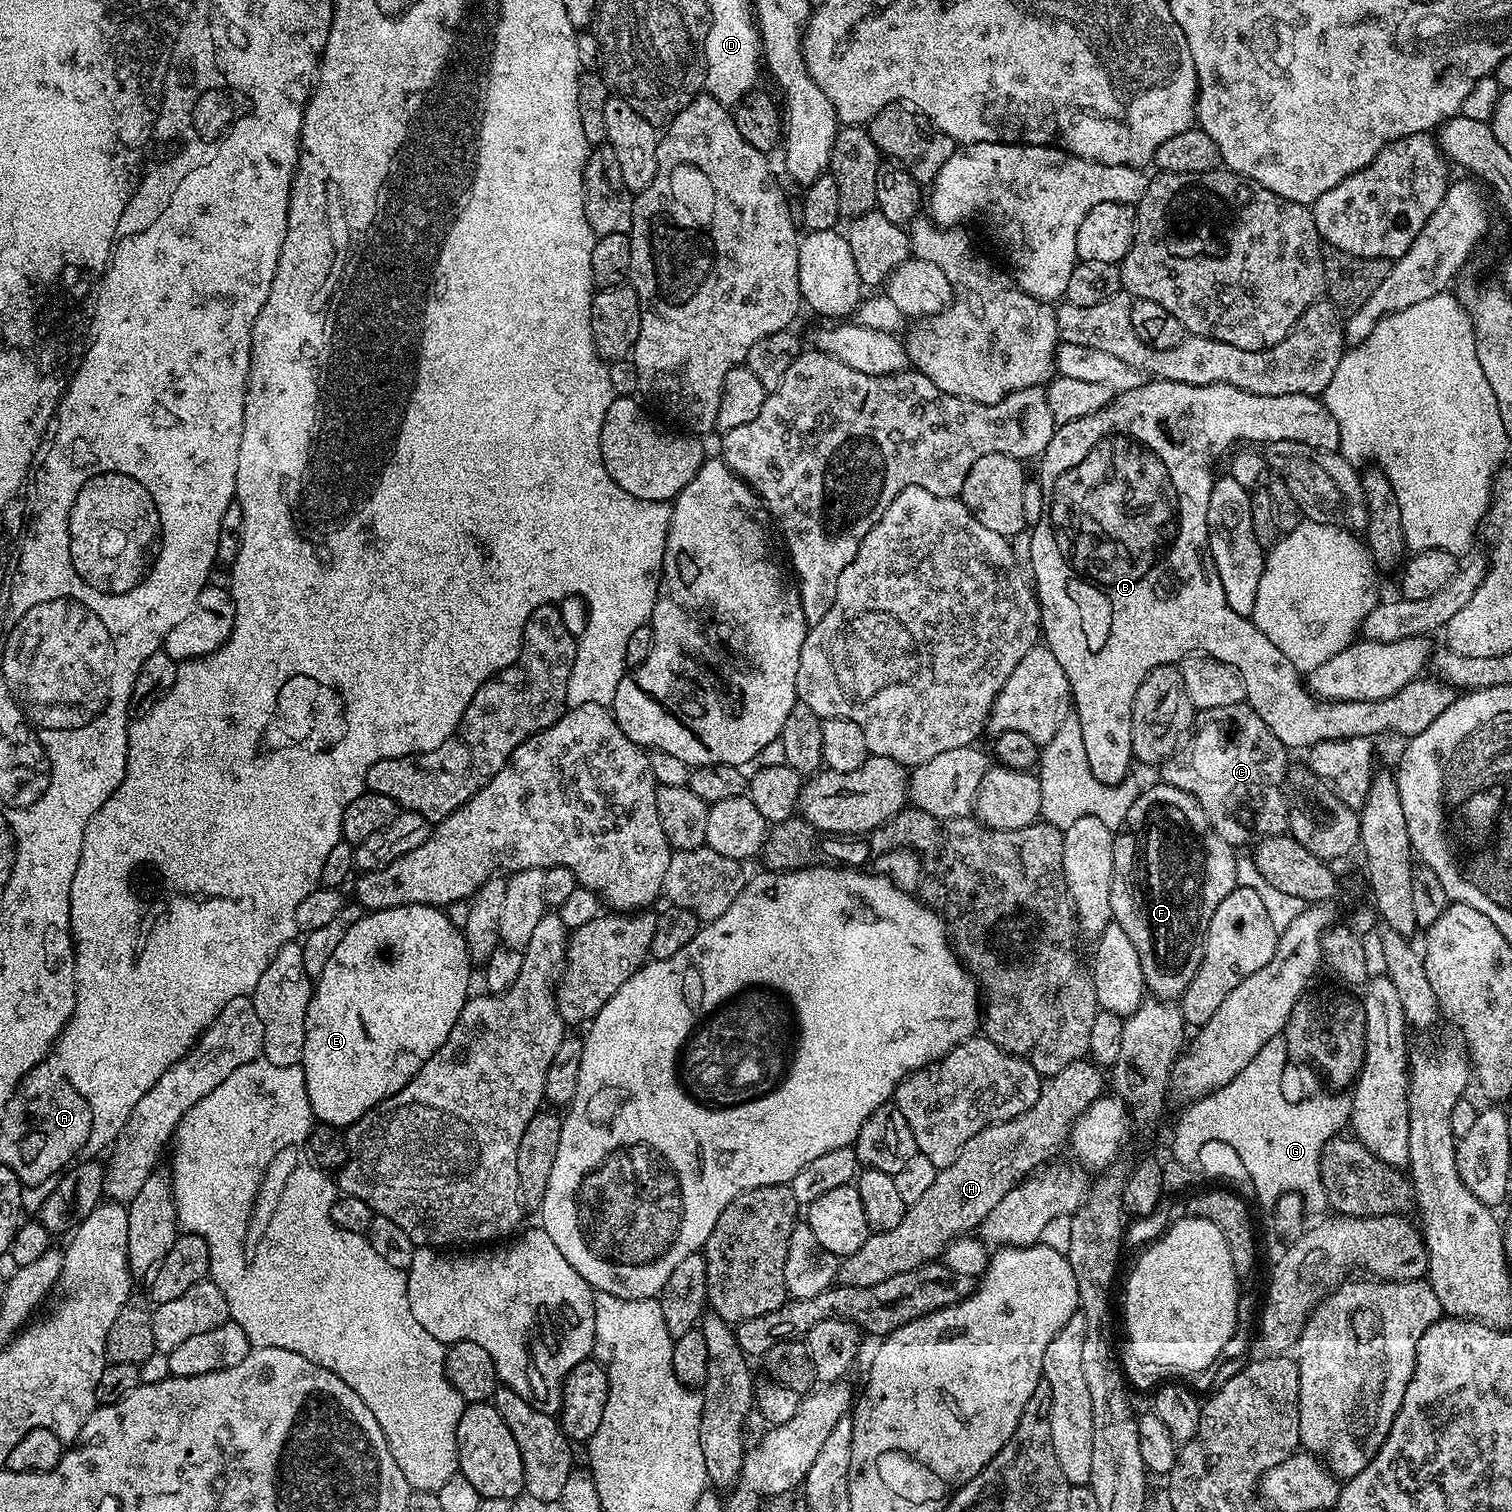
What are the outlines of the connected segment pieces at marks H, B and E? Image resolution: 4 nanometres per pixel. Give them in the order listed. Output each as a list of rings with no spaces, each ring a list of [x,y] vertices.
[[[1088,1058],[1070,1062],[1066,1070],[1058,1070],[1058,1074],[1047,1077],[1038,1102],[1034,1102],[1030,1110],[1013,1120],[978,1130],[978,1134],[958,1150],[954,1162],[937,1171],[934,1183],[924,1191],[922,1198],[905,1207],[902,1222],[898,1222],[894,1230],[872,1232],[854,1254],[843,1257],[839,1283],[878,1286],[878,1282],[886,1282],[886,1278],[894,1278],[894,1274],[906,1274],[906,1270],[943,1257],[949,1242],[979,1229],[986,1214],[1006,1198],[1010,1189],[1033,1175],[1041,1167],[1039,1164],[1050,1159],[1063,1144],[1065,1147],[1072,1123],[1100,1099],[1105,1088],[1105,1073]]]
[[[1155,378],[1149,379],[1142,386],[1138,386],[1138,390],[1126,390],[1125,392],[1115,393],[1114,399],[1102,410],[1098,410],[1094,414],[1090,414],[1086,418],[1078,418],[1074,422],[1066,422],[1059,425],[1056,433],[1050,438],[1050,442],[1046,446],[1043,456],[1039,457],[1038,464],[1040,464],[1040,475],[1038,481],[1041,486],[1042,492],[1042,510],[1041,520],[1037,522],[1036,526],[1031,529],[1032,541],[1028,544],[1028,560],[1032,563],[1032,572],[1030,568],[1030,580],[1034,585],[1036,594],[1036,601],[1040,603],[1040,631],[1042,633],[1043,643],[1054,654],[1054,658],[1058,658],[1058,666],[1062,666],[1062,670],[1068,679],[1068,687],[1070,689],[1070,700],[1076,703],[1074,715],[1076,721],[1082,726],[1082,742],[1086,742],[1086,762],[1090,762],[1090,770],[1094,774],[1094,778],[1098,778],[1101,783],[1109,786],[1117,786],[1124,780],[1124,775],[1128,772],[1128,767],[1134,764],[1134,757],[1132,755],[1132,739],[1130,738],[1130,718],[1132,717],[1132,707],[1134,706],[1134,698],[1138,694],[1138,686],[1146,678],[1146,674],[1150,674],[1150,670],[1154,670],[1163,664],[1176,664],[1184,659],[1185,656],[1199,654],[1201,656],[1212,656],[1218,662],[1222,662],[1226,666],[1230,666],[1242,678],[1244,683],[1244,699],[1249,708],[1255,710],[1258,718],[1262,718],[1262,722],[1266,722],[1266,726],[1270,730],[1270,734],[1274,734],[1274,738],[1278,738],[1278,742],[1282,742],[1284,747],[1289,750],[1301,748],[1307,750],[1314,747],[1318,742],[1330,742],[1331,740],[1345,740],[1346,738],[1354,738],[1355,736],[1367,736],[1369,738],[1377,738],[1383,732],[1397,732],[1398,735],[1404,736],[1403,738],[1411,738],[1422,734],[1422,730],[1426,730],[1426,726],[1430,726],[1430,722],[1434,722],[1434,718],[1438,718],[1438,714],[1442,714],[1442,710],[1446,710],[1446,706],[1450,706],[1454,699],[1453,685],[1439,679],[1431,678],[1432,680],[1424,680],[1425,678],[1417,678],[1412,680],[1406,686],[1402,686],[1402,690],[1398,690],[1398,694],[1394,694],[1390,698],[1382,698],[1374,702],[1350,702],[1349,700],[1334,700],[1326,701],[1317,699],[1311,692],[1308,691],[1305,681],[1302,679],[1302,673],[1292,665],[1290,658],[1286,658],[1286,654],[1282,654],[1282,650],[1278,650],[1278,646],[1274,646],[1274,642],[1270,642],[1270,638],[1266,638],[1266,634],[1262,634],[1262,630],[1258,630],[1258,626],[1252,623],[1251,619],[1242,614],[1237,614],[1235,610],[1226,603],[1226,593],[1222,590],[1222,578],[1218,578],[1218,566],[1214,566],[1214,558],[1212,551],[1208,545],[1208,523],[1206,522],[1206,510],[1210,506],[1210,490],[1214,483],[1214,475],[1212,476],[1212,464],[1208,461],[1208,448],[1214,452],[1217,448],[1228,448],[1233,446],[1234,442],[1238,442],[1238,420],[1240,420],[1240,412],[1250,412],[1250,410],[1260,410],[1260,408],[1268,408],[1268,396],[1266,394],[1254,394],[1242,390],[1233,384],[1203,384],[1202,386],[1190,386],[1186,382],[1170,382],[1169,380],[1158,380]]]
[[[407,904],[406,906],[394,906],[386,910],[368,912],[350,930],[346,930],[346,938],[338,942],[334,950],[334,955],[330,957],[330,962],[322,970],[320,976],[315,977],[310,1006],[306,1010],[306,1042],[304,1043],[304,1059],[302,1061],[302,1071],[306,1078],[306,1094],[310,1098],[312,1115],[319,1123],[331,1124],[337,1130],[347,1129],[348,1125],[358,1122],[362,1114],[369,1112],[378,1102],[398,1094],[402,1086],[410,1083],[426,1066],[429,1058],[437,1052],[446,1042],[450,1030],[454,1030],[454,1022],[458,1022],[458,1014],[462,1014],[462,1006],[470,998],[468,992],[468,979],[472,976],[474,965],[468,958],[464,933],[461,929],[450,922],[447,911],[430,904]]]

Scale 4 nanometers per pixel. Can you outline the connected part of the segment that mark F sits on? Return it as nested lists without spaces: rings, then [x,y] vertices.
[[[1157,782],[1153,788],[1146,789],[1129,806],[1128,813],[1124,816],[1124,829],[1121,832],[1117,831],[1115,837],[1114,878],[1112,879],[1112,889],[1110,890],[1113,921],[1118,926],[1122,926],[1122,930],[1126,930],[1130,942],[1134,945],[1134,950],[1138,950],[1138,962],[1142,962],[1142,978],[1144,979],[1145,989],[1155,999],[1169,1002],[1179,1001],[1181,994],[1186,990],[1186,986],[1190,986],[1190,978],[1194,978],[1194,974],[1202,962],[1204,936],[1208,933],[1210,918],[1214,918],[1214,910],[1218,910],[1218,902],[1222,902],[1222,898],[1226,898],[1226,894],[1230,894],[1238,886],[1235,874],[1237,853],[1234,851],[1233,845],[1227,844],[1208,824],[1208,819],[1202,810],[1202,806],[1198,806],[1198,802],[1193,796],[1163,782]]]

